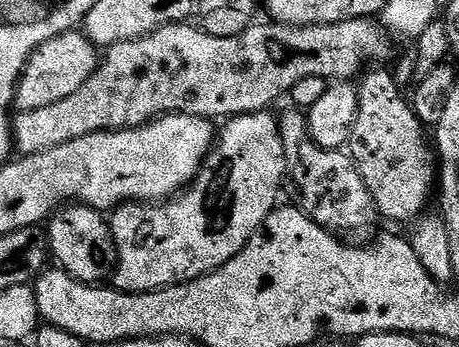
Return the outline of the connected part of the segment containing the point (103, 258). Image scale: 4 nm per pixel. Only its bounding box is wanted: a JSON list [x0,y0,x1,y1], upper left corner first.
[47,203,117,285]

